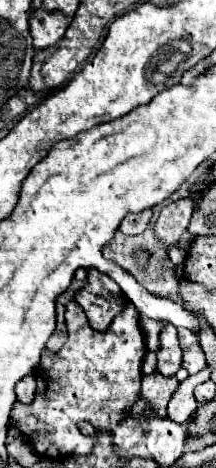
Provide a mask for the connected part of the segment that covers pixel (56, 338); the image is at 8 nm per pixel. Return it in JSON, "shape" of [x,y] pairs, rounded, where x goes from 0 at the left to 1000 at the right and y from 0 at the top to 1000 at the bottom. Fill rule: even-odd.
{"shape":[[[264,645],[264,701],[255,701],[255,709],[236,714],[236,722],[227,722],[227,731],[218,731],[218,739],[227,739],[236,748],[255,748],[255,752],[292,739],[292,731],[301,731],[301,722],[310,722],[292,671],[301,671],[301,654]]]}

